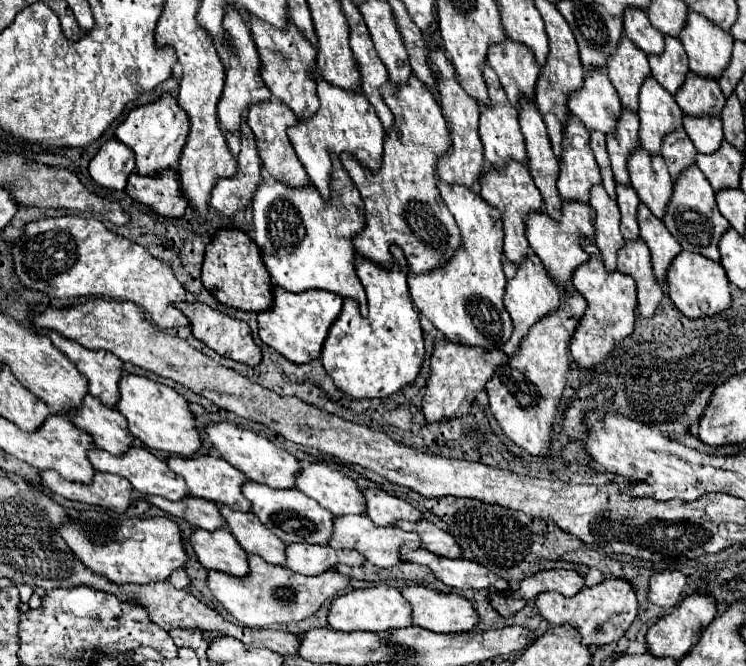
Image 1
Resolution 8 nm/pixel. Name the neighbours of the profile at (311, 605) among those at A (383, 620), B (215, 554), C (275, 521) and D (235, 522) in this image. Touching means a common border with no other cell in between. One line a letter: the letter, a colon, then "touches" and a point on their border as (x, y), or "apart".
A: touches (338, 593)
B: touches (233, 574)
C: apart
D: touches (266, 560)

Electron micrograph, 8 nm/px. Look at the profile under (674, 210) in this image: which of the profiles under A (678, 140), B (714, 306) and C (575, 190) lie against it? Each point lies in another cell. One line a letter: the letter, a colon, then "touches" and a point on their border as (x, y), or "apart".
A: touches (682, 172)
B: touches (702, 255)
C: apart

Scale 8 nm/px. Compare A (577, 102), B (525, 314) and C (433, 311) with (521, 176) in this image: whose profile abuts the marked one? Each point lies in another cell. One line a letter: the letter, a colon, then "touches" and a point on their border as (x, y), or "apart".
A: apart
B: touches (524, 259)
C: touches (500, 218)

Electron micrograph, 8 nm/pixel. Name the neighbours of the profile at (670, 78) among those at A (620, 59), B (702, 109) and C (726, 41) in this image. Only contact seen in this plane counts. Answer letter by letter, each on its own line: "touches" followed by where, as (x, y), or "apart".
A: touches (649, 66)
B: touches (683, 82)
C: touches (686, 53)

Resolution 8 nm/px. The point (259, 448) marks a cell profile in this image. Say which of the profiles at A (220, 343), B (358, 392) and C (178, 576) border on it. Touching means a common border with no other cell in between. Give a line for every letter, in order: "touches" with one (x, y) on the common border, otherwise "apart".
A: apart
B: apart
C: apart

